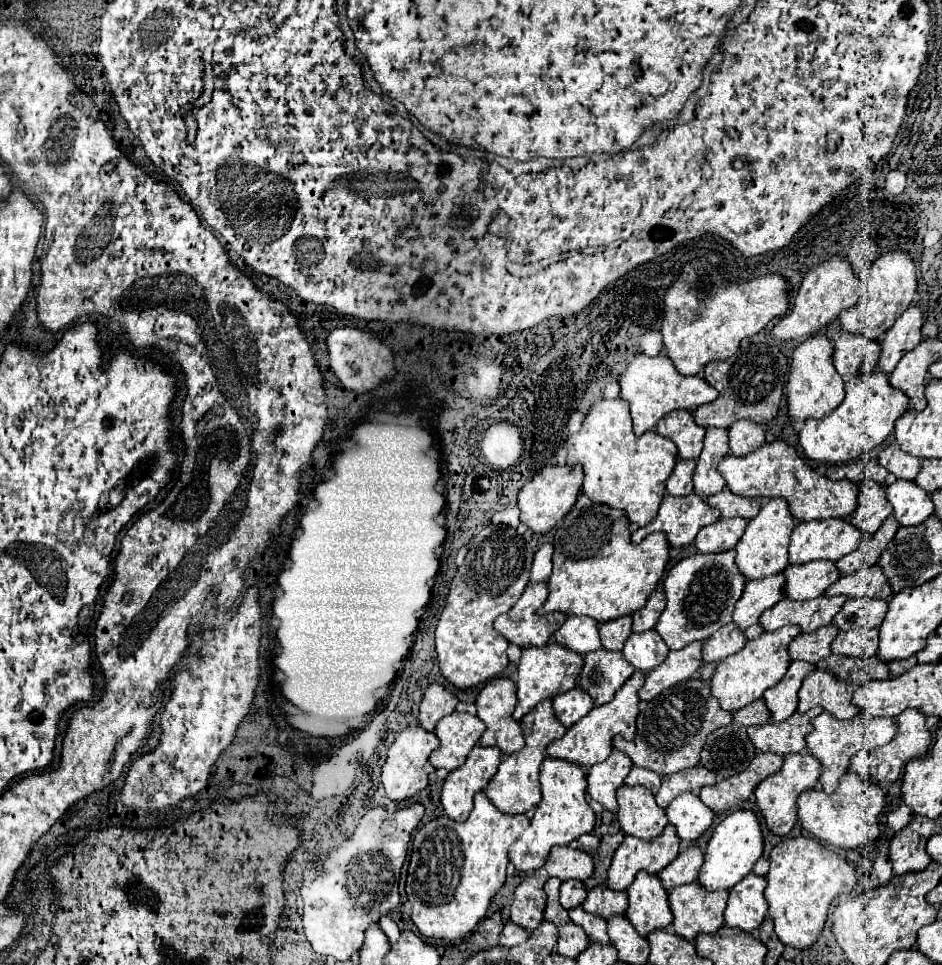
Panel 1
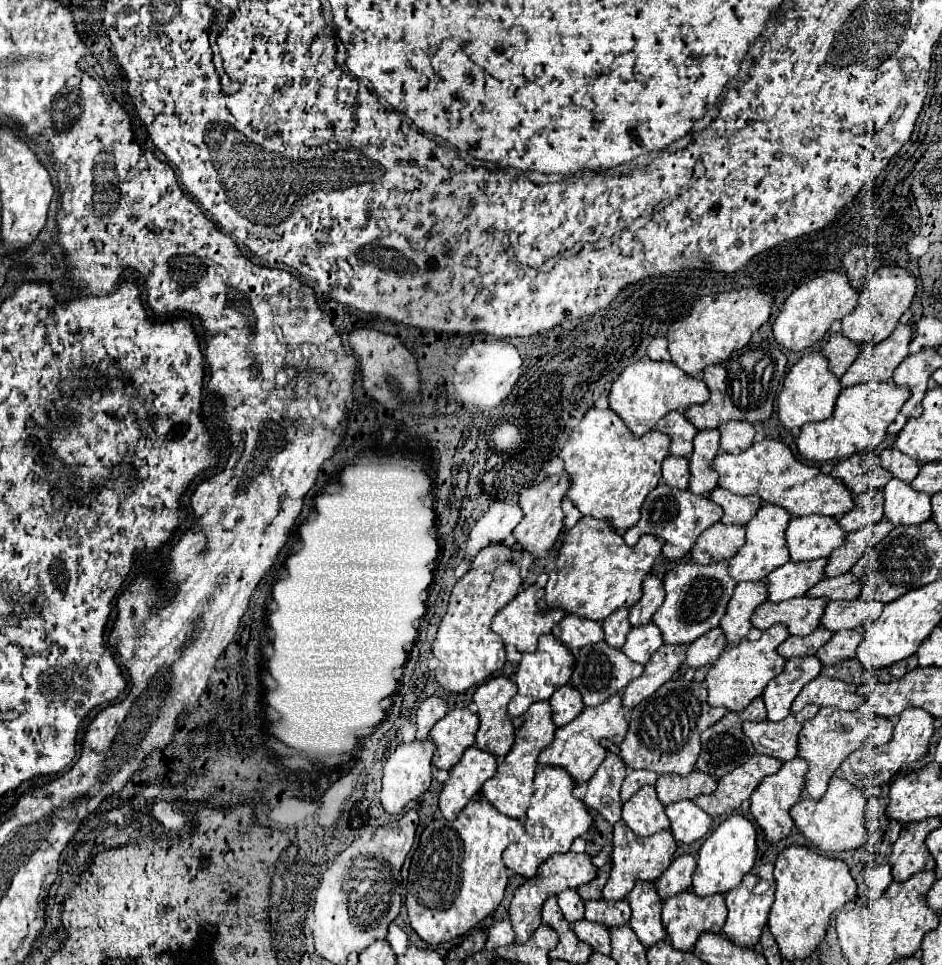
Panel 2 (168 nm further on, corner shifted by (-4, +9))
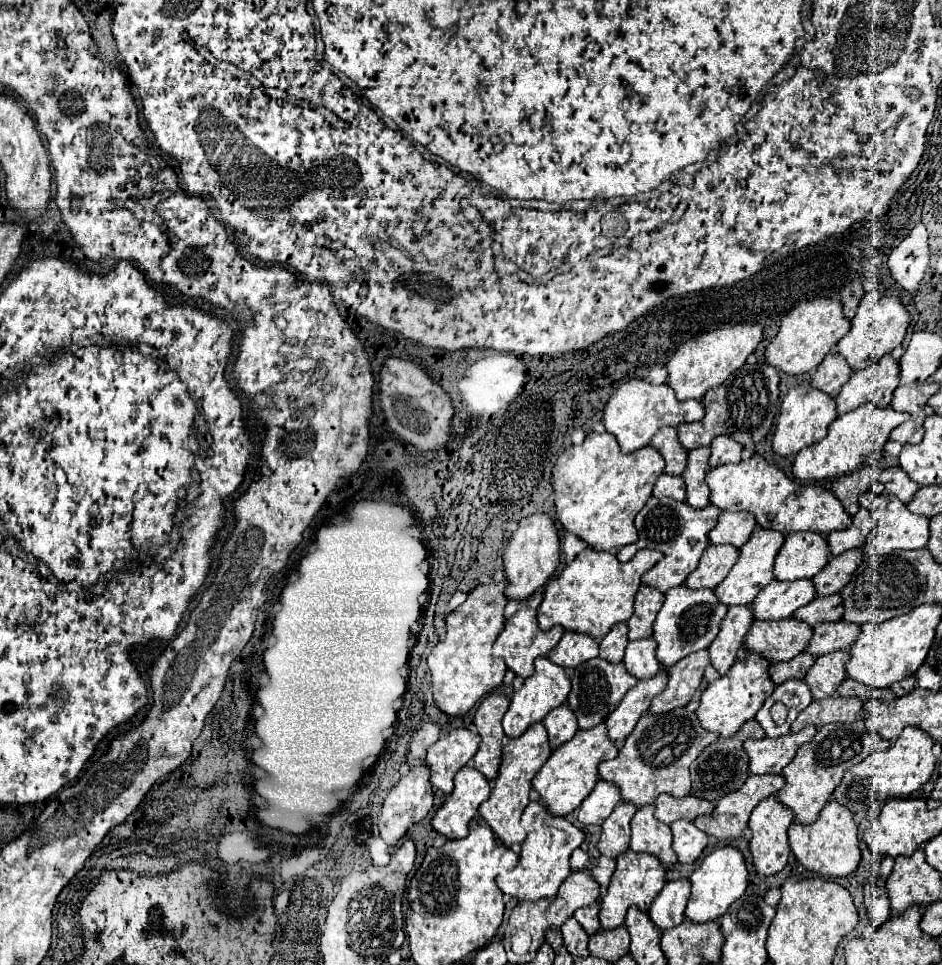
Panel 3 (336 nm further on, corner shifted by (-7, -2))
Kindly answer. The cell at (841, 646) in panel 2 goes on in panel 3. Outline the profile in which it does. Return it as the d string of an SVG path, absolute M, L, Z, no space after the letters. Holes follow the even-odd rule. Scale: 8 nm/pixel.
M845 650L845 652L831 652L827 656L819 656L815 660L815 664L809 668L805 682L815 700L833 696L837 686L847 678L847 674L845 674L847 654L849 652Z

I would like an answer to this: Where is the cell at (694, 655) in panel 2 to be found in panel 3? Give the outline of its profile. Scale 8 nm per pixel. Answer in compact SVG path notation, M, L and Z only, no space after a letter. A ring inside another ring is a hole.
M701 650L699 654L689 654L687 658L673 664L667 674L669 682L661 694L657 694L651 700L649 714L667 714L679 706L687 706L695 690L699 688L699 682L703 680L703 672L709 666L707 650Z

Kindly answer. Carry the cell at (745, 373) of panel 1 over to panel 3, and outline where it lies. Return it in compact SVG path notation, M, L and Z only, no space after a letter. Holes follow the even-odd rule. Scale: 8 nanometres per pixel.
M743 364L727 382L707 392L703 398L705 416L699 422L677 426L679 444L685 450L709 446L715 436L729 436L743 446L761 442L773 426L779 412L779 372L767 364Z

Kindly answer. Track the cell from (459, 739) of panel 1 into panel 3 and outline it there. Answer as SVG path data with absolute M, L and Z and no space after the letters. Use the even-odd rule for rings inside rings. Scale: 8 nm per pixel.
M467 728L451 730L445 738L435 742L425 758L431 770L431 786L445 794L453 792L453 778L477 752L481 738Z

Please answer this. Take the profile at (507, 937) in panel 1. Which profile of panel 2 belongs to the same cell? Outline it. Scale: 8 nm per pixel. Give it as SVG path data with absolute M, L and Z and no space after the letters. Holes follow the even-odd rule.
M500 921L494 927L490 927L486 949L496 949L496 947L502 947L502 945L510 945L514 939L516 939L516 933L514 933L510 921Z

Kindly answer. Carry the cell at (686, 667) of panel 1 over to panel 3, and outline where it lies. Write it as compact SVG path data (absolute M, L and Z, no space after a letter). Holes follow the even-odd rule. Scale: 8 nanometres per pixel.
M661 670L657 676L653 676L649 680L639 680L629 690L629 694L621 700L621 704L605 720L607 738L613 742L625 740L631 734L631 730L635 728L637 720L647 712L651 698L665 690L665 684L667 684L667 672L665 670Z

